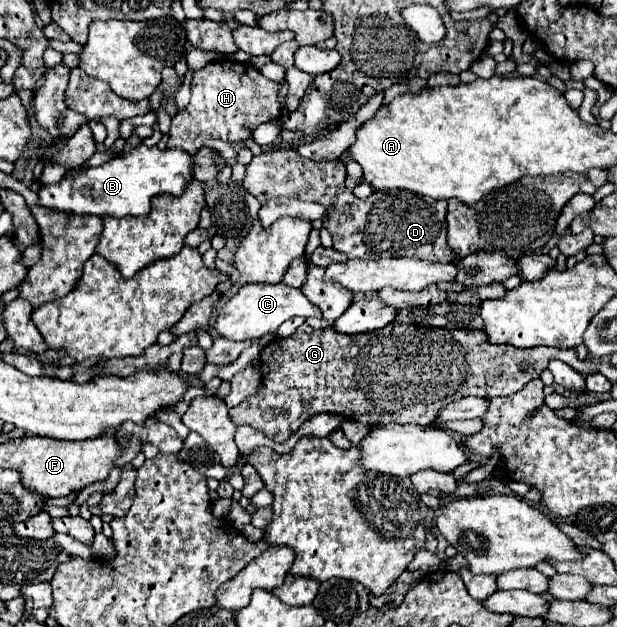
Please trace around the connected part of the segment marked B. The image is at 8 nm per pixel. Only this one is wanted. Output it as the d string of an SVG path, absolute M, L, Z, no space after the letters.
M139 144L135 150L127 152L125 156L117 156L111 158L109 162L95 166L95 168L87 168L81 174L63 178L59 184L49 184L43 186L39 190L39 204L47 206L47 208L57 208L57 210L69 210L75 214L95 214L95 216L145 216L151 210L151 200L155 196L161 194L169 194L169 196L181 196L187 186L193 182L193 166L195 166L195 156L187 154L181 148L165 148L159 150L157 146L147 148L143 144Z

